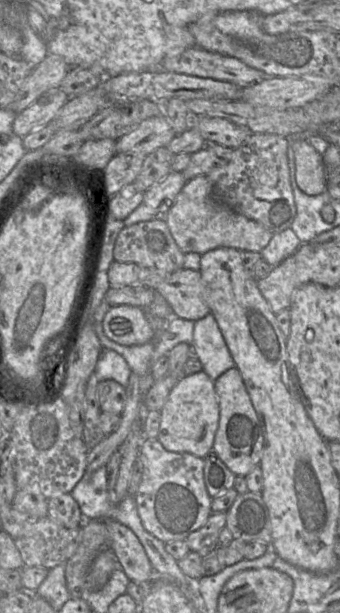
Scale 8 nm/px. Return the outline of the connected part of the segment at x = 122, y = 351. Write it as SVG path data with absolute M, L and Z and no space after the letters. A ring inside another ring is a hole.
M95 325L95 332L104 349L118 352L127 362L132 372L139 376L150 373L150 358L154 350L154 339L135 346L124 346L110 340L99 325Z

